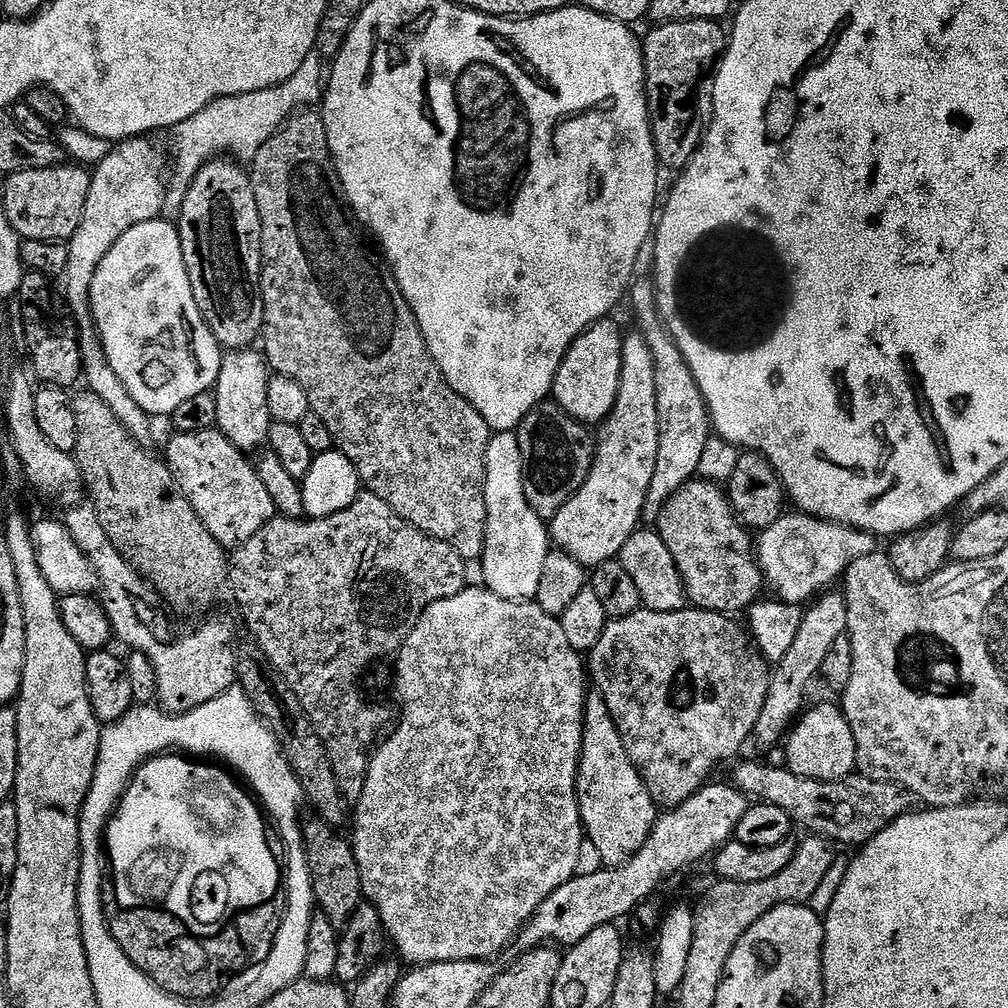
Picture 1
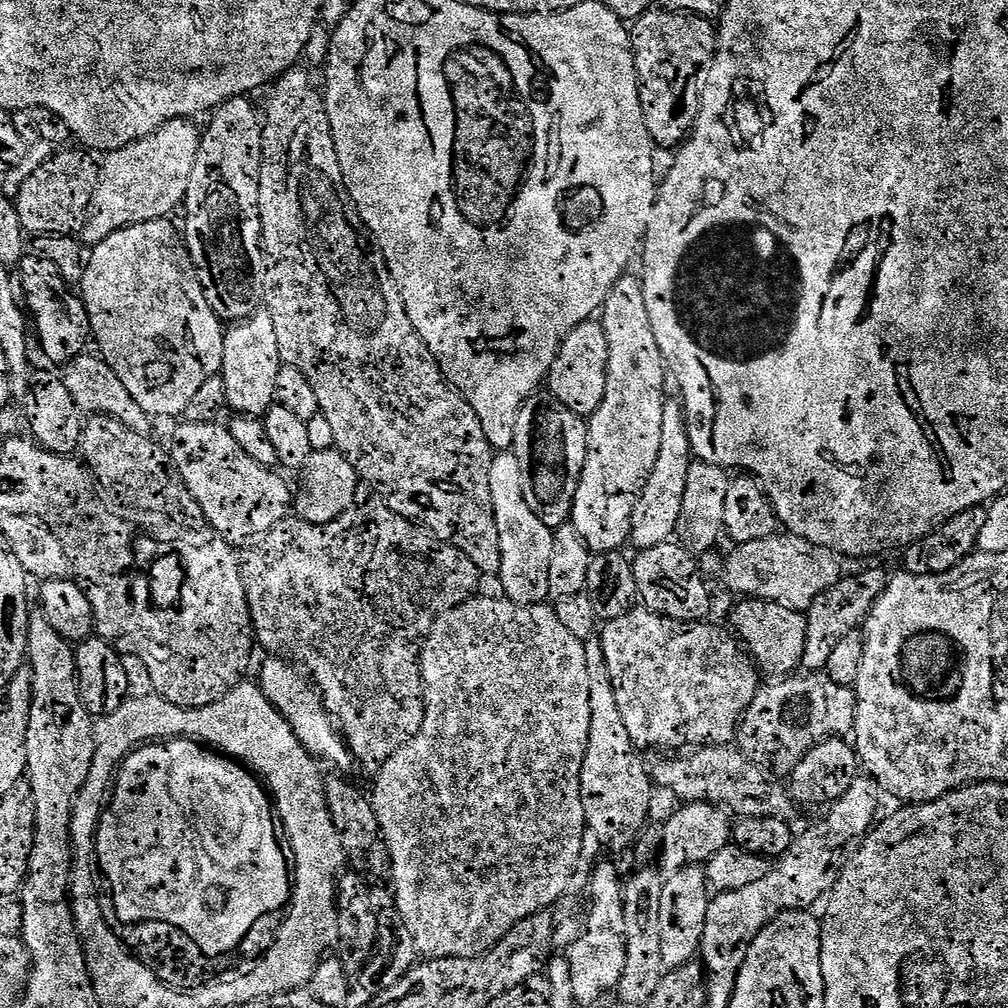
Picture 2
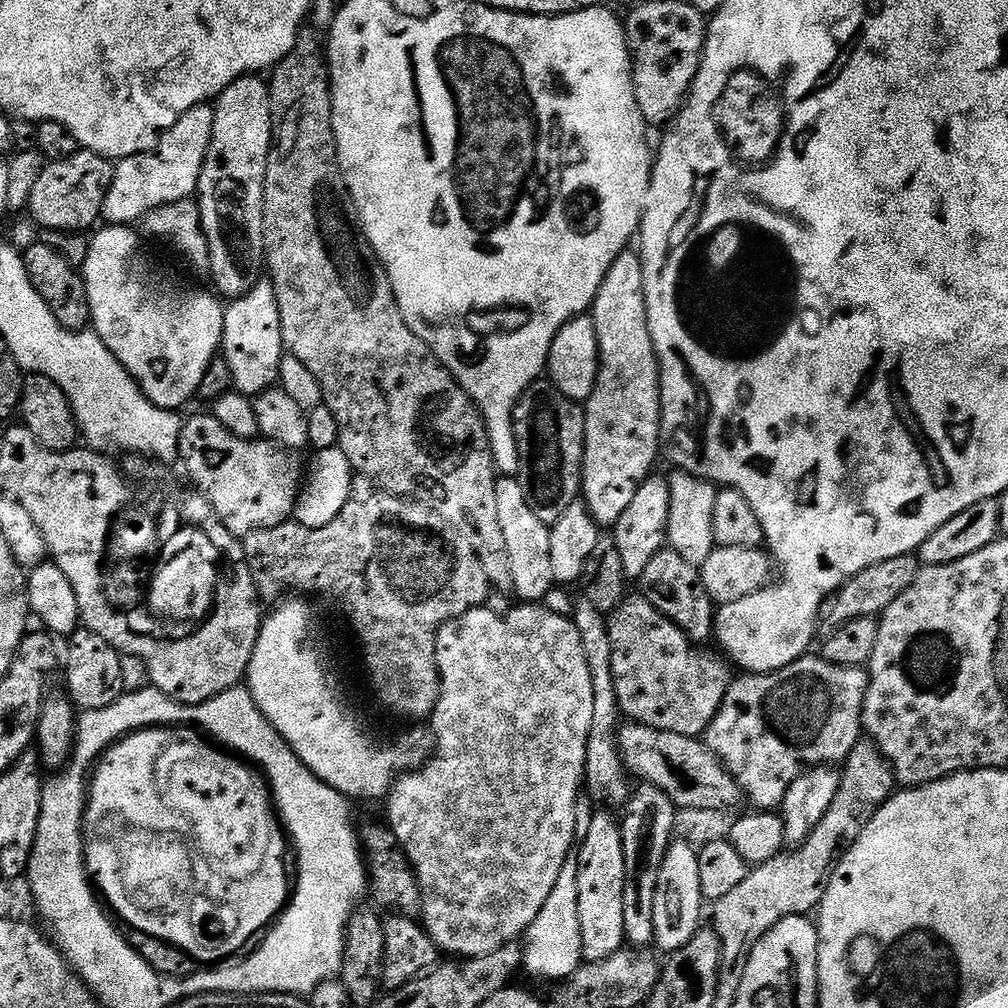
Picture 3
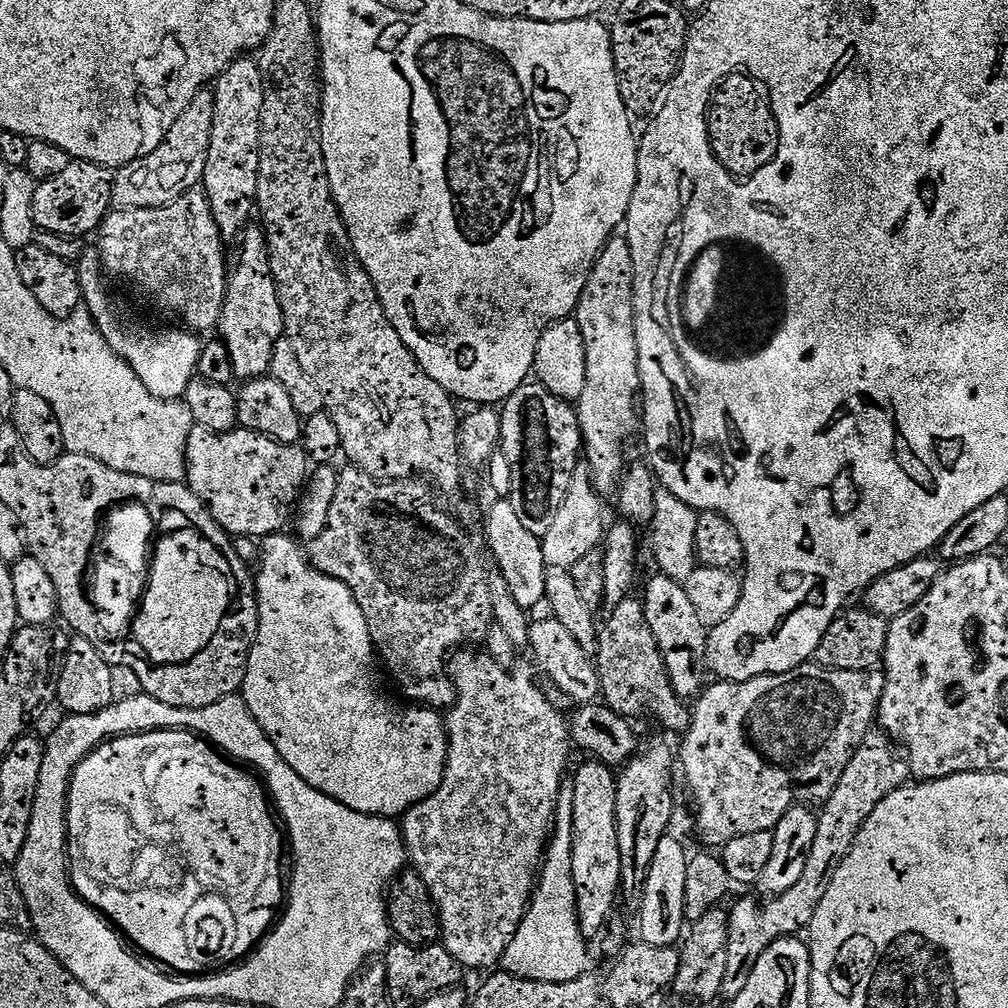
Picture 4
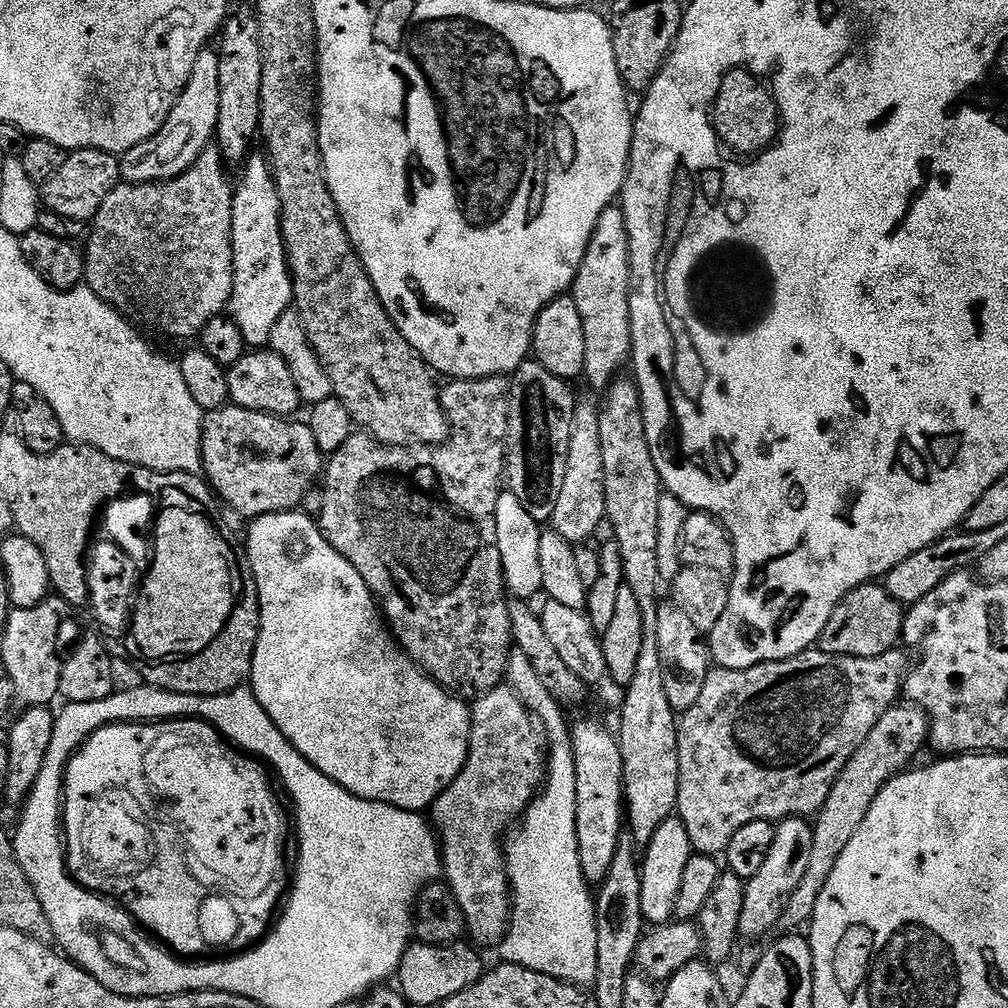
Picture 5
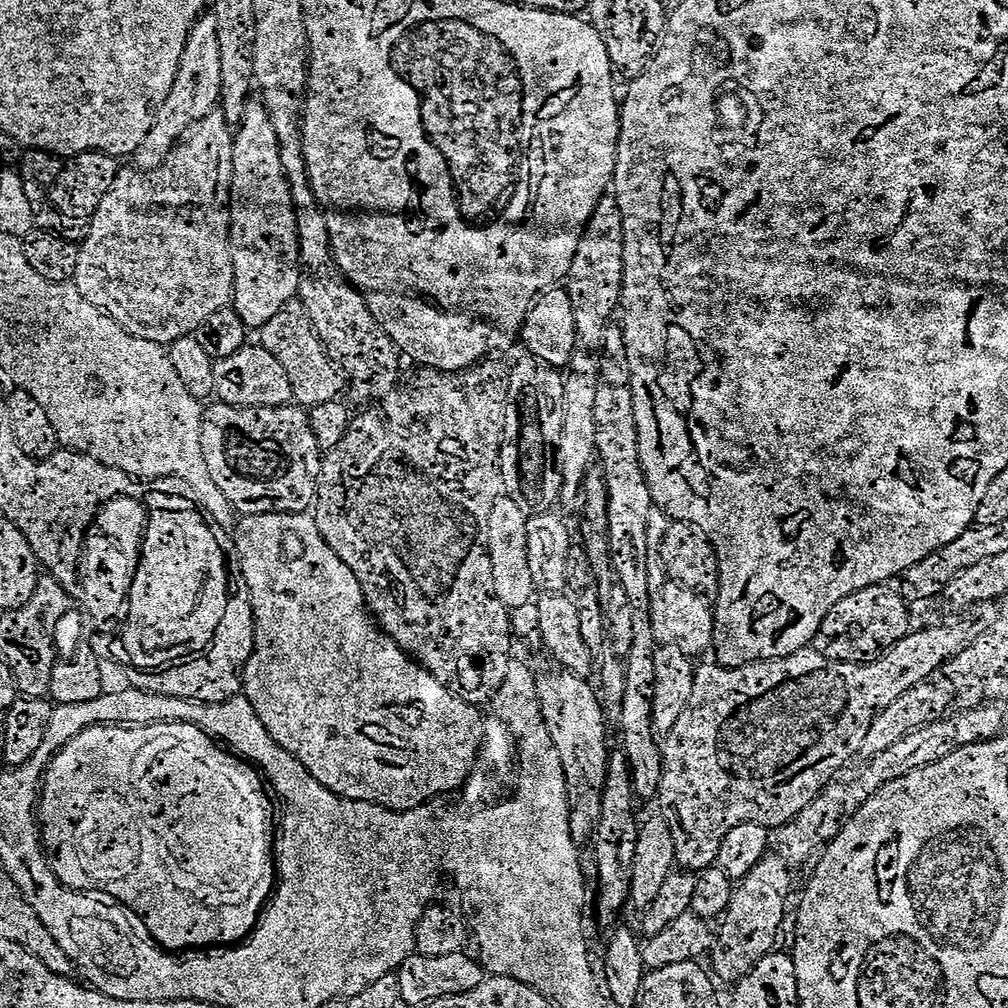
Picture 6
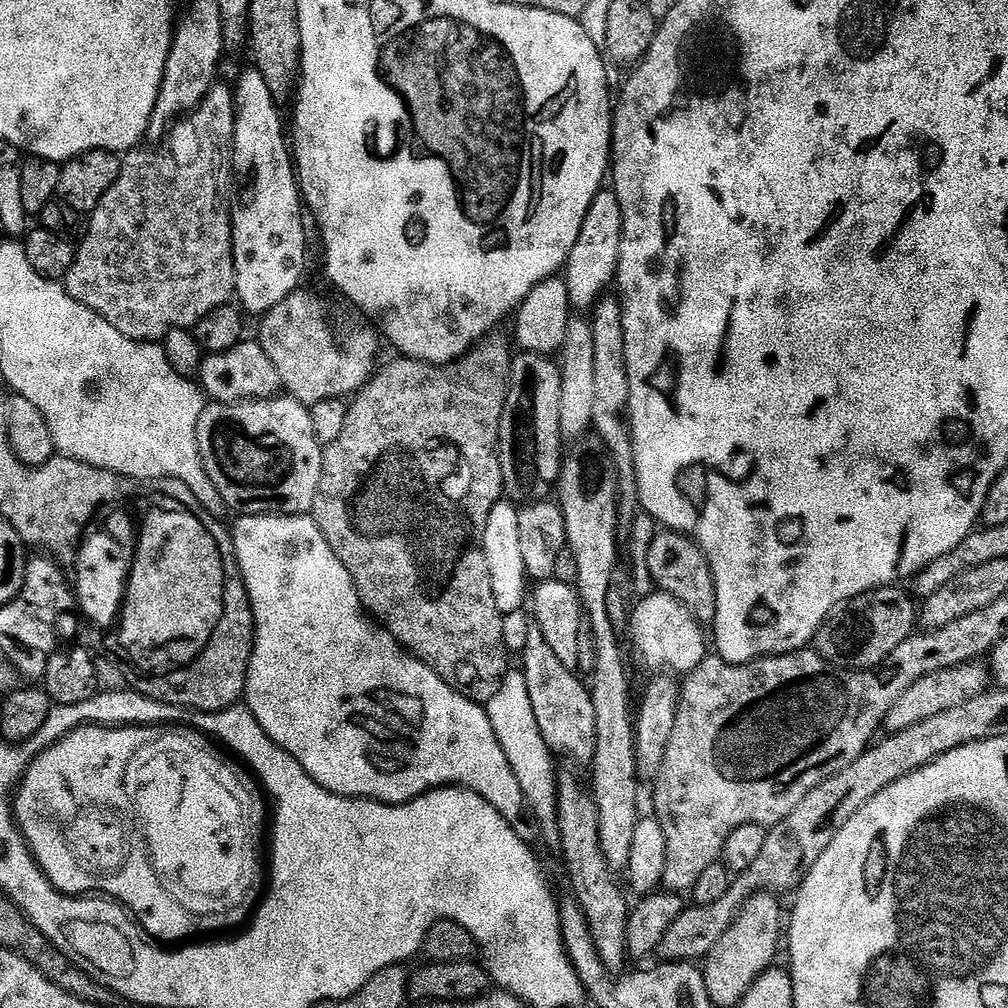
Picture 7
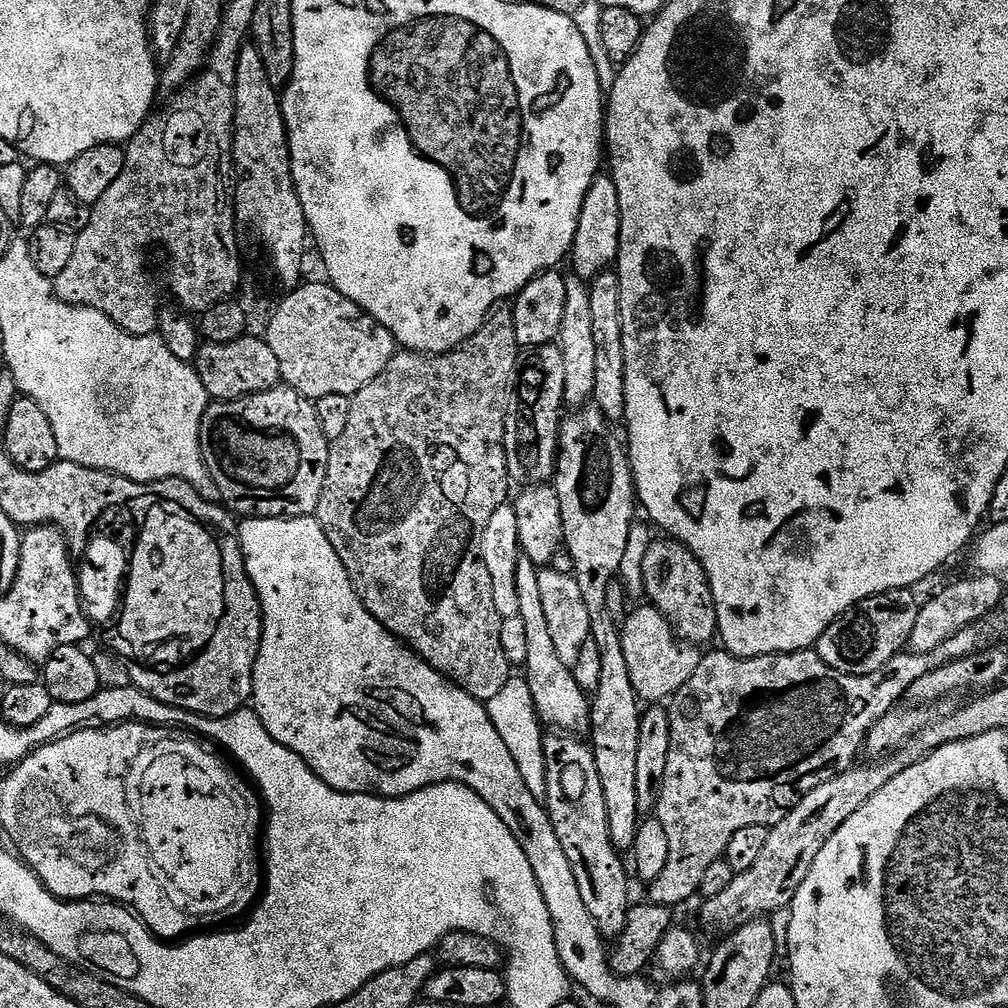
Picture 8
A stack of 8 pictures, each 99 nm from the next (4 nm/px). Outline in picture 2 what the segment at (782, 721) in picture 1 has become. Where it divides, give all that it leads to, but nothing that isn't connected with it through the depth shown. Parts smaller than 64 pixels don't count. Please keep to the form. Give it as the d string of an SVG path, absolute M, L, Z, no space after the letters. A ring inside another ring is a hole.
M872 568L858 576L837 579L831 587L822 592L805 612L803 658L801 667L809 673L825 671L831 651L838 646L849 632L857 631L867 620L869 610L883 594L888 585L889 575L880 568Z

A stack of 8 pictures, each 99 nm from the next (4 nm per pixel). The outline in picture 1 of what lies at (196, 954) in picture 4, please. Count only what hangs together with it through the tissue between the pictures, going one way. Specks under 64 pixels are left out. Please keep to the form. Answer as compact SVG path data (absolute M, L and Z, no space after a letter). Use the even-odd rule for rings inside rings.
M184 754L153 756L137 769L127 788L129 797L137 796L140 800L134 801L129 808L117 807L108 822L106 856L122 856L122 850L132 850L132 856L140 856L148 854L148 850L154 846L162 846L162 850L182 850L182 854L188 854L188 888L192 890L192 882L196 882L196 886L204 886L206 894L202 904L204 910L200 912L200 924L191 933L193 937L219 937L240 912L271 905L276 891L279 888L281 891L282 864L276 861L272 853L265 813L261 805L245 792L222 769L211 768L208 762L197 762Z

